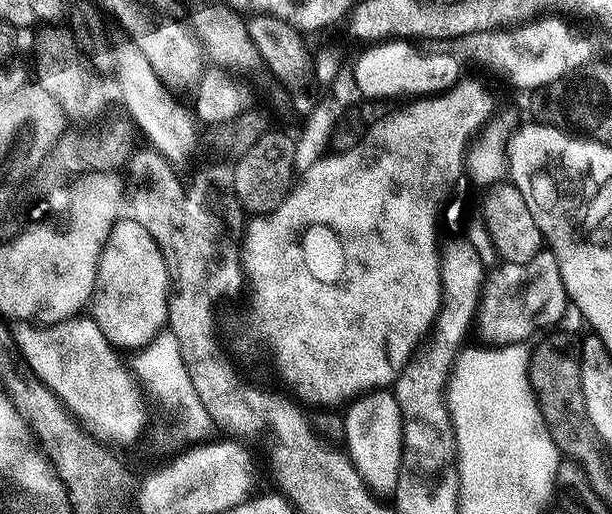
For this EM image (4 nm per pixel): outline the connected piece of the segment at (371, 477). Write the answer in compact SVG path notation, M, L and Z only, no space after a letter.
M375 389L359 395L349 404L348 410L350 412L346 411L344 415L346 420L344 443L350 446L348 454L351 463L375 496L393 496L402 464L402 418L393 394L386 389Z

